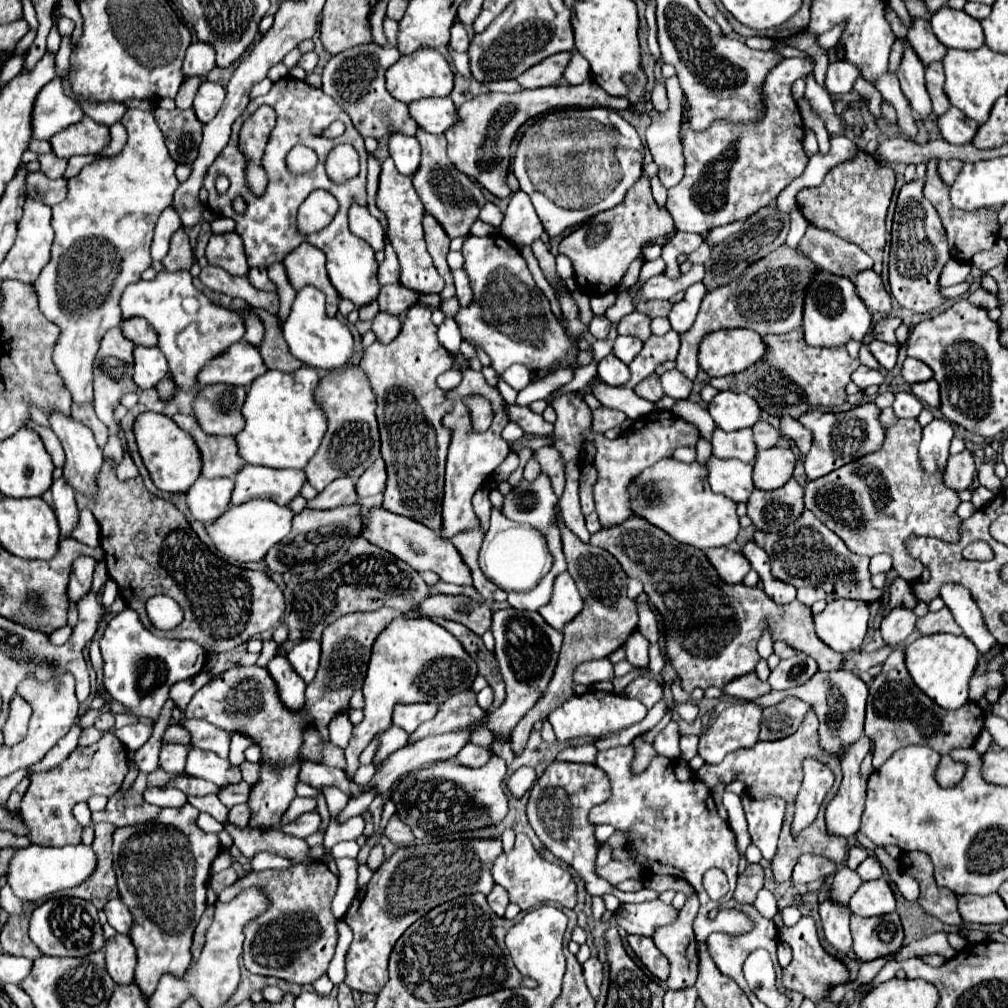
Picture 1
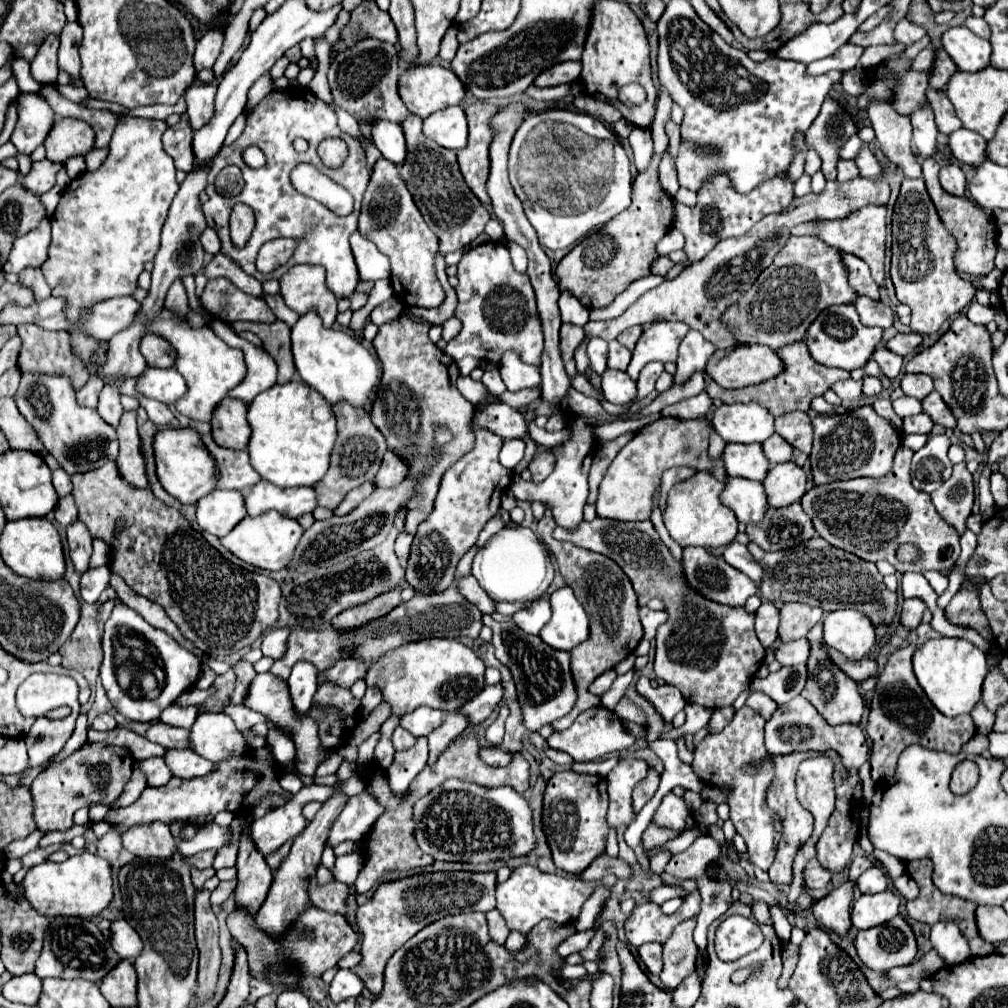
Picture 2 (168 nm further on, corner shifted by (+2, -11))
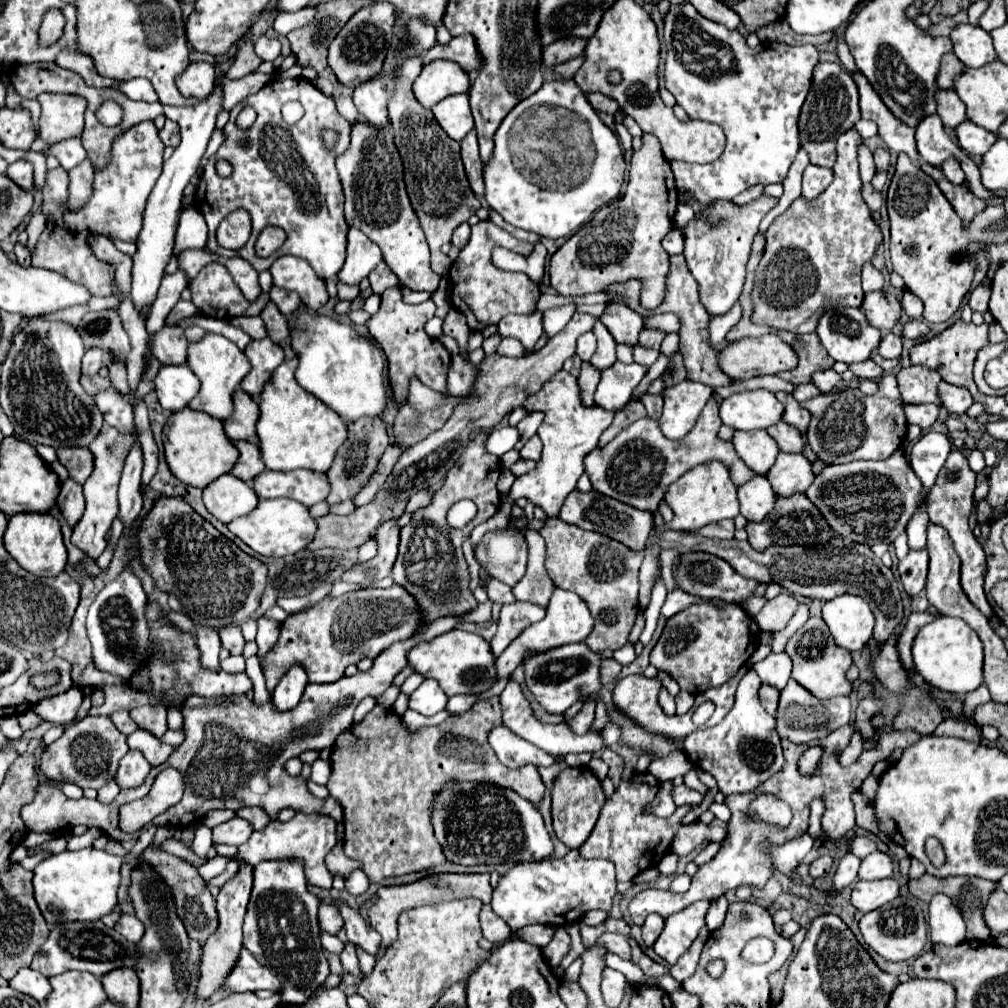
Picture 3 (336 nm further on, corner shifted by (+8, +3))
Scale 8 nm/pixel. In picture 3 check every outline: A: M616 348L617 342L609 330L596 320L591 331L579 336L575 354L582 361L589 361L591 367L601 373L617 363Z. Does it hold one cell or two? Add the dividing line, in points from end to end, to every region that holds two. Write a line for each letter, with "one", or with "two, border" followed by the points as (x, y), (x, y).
A: two, border (592, 331), (596, 340), (596, 346), (589, 361)

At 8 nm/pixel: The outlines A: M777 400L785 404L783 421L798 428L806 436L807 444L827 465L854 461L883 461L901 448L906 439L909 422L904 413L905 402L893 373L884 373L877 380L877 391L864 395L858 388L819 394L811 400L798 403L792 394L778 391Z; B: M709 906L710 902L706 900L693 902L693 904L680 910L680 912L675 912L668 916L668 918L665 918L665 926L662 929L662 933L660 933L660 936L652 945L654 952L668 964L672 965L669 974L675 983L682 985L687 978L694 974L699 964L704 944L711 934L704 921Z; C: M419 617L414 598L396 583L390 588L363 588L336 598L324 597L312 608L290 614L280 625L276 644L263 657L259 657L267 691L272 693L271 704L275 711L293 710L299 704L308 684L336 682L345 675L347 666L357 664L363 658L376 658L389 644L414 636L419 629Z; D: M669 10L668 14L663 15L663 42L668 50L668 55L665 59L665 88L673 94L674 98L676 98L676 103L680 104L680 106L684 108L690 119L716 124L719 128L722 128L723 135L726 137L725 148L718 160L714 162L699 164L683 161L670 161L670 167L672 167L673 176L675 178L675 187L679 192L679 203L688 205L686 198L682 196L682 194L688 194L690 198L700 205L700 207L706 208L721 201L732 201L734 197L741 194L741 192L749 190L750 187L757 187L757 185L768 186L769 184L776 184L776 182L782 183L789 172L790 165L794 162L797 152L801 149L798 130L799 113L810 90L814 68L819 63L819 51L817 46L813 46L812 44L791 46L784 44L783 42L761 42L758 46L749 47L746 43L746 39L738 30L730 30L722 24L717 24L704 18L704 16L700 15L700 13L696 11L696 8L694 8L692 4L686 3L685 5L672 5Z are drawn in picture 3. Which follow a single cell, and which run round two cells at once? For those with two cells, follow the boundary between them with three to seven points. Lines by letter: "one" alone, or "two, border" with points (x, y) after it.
A: two, border (801, 403), (810, 414), (806, 435)
B: two, border (704, 926), (700, 929), (689, 948), (673, 965)
C: two, border (308, 683), (304, 669), (300, 665), (295, 664), (282, 676), (272, 693)
D: one

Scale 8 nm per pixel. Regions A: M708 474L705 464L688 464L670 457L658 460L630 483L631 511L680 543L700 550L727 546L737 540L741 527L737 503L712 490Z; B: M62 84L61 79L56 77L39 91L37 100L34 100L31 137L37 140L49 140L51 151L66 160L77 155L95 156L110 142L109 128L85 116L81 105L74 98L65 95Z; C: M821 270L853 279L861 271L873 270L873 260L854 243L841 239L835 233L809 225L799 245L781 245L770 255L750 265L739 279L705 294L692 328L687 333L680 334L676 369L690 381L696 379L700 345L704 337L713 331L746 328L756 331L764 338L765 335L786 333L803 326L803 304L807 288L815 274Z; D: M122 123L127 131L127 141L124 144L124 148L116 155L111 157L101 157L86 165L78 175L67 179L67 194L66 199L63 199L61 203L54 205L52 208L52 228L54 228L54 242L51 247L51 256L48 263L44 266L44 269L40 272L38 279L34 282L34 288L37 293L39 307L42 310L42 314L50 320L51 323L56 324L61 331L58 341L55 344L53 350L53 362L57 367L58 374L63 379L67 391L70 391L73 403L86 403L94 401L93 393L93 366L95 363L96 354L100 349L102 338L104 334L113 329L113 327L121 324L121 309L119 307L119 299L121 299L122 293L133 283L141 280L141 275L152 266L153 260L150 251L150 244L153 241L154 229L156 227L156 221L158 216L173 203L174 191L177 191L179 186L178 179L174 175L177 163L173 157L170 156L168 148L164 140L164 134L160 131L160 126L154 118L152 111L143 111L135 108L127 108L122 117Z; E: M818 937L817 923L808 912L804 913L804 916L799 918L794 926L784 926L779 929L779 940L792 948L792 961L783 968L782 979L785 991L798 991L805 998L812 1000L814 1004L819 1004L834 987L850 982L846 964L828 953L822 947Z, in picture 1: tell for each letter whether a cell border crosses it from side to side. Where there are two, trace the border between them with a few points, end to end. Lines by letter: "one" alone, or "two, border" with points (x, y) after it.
A: one
B: two, border (84, 116), (62, 128), (48, 139)
C: two, border (797, 245), (809, 257), (821, 269)
D: one
E: one

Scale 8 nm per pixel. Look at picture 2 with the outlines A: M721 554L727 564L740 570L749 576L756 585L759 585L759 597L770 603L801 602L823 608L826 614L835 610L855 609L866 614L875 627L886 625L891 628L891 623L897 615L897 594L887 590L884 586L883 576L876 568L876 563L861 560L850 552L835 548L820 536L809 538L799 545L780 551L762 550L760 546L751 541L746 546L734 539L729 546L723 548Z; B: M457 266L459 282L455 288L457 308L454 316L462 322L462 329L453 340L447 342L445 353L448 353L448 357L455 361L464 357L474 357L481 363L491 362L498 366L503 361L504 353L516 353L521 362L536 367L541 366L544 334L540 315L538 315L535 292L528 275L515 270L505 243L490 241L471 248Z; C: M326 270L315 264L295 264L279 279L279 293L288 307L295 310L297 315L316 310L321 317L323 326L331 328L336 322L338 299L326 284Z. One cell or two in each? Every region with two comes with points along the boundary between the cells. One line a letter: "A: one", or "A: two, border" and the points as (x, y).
A: two, border (747, 546), (753, 559), (762, 568), (759, 584)
B: one
C: one

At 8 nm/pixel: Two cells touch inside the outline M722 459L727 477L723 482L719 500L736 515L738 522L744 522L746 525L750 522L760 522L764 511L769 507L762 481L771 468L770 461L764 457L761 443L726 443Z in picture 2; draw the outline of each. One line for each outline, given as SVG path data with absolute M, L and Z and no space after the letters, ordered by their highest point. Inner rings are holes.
M726 443L722 459L725 473L730 477L762 482L771 468L761 443Z
M727 476L723 484L719 500L736 515L738 522L760 522L769 507L762 482Z

